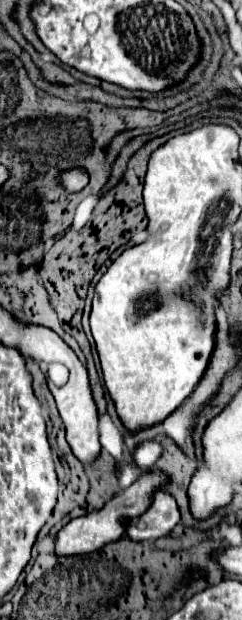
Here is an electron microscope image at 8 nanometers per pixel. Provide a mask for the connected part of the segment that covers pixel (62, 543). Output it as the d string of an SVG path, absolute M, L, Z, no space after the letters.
M152 471L152 473L144 473L140 475L128 489L124 489L122 493L118 493L116 497L112 497L100 511L92 511L84 517L76 517L70 523L66 523L58 535L56 535L56 549L54 555L58 557L68 557L68 555L80 555L80 553L92 553L96 549L100 549L102 545L116 541L124 535L124 521L130 517L136 517L140 513L146 511L146 507L150 505L150 497L152 493L166 481L166 475L160 471Z

